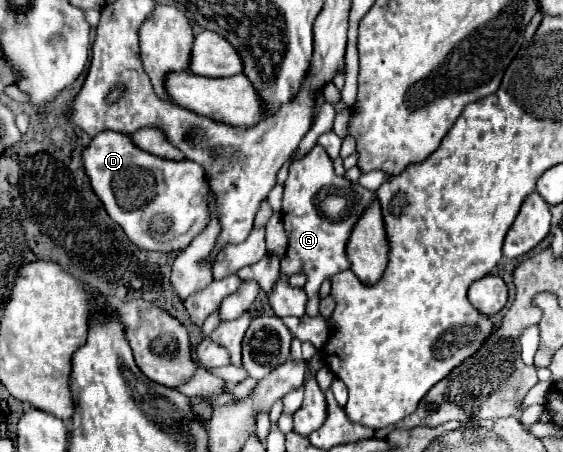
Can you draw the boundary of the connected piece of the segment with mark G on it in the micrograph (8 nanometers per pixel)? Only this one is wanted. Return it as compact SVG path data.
M314 146L302 160L296 160L290 164L290 174L288 180L284 182L284 200L282 200L282 222L286 228L286 236L288 236L288 252L286 256L280 260L280 270L286 276L294 276L294 274L304 274L306 276L306 294L310 298L308 302L308 316L316 316L318 314L318 288L326 278L332 278L334 274L350 268L350 262L344 254L346 248L346 240L350 236L352 226L356 224L360 212L376 198L374 192L362 188L360 184L352 184L342 176L334 174L332 168L332 160L328 158L326 150L322 146Z

